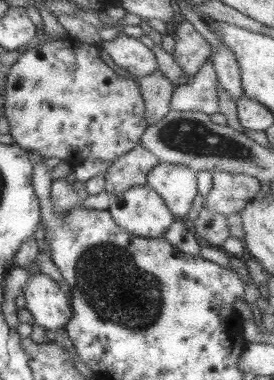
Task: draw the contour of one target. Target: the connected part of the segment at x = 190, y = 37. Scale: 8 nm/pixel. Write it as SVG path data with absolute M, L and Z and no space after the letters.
M183 20L173 29L175 29L174 59L183 68L185 78L191 80L212 54L209 40L187 20Z

